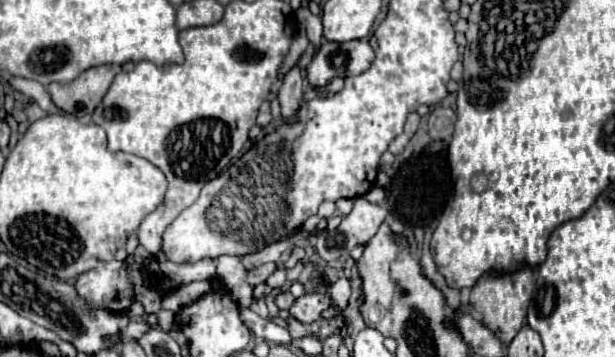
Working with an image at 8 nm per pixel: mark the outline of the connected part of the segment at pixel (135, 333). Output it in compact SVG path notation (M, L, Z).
M130 321L130 323L128 323L128 327L124 329L124 335L126 335L126 337L132 337L132 339L136 339L136 337L142 337L142 335L144 335L148 329L150 329L150 325L146 325L146 323Z

